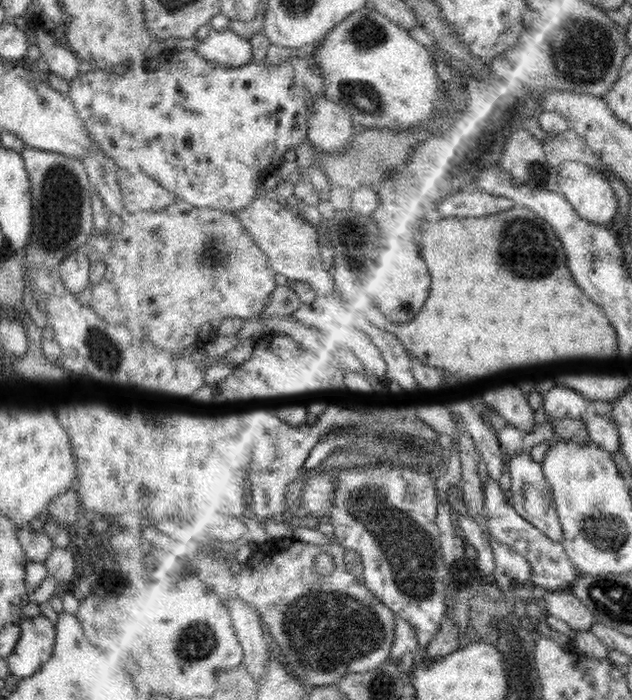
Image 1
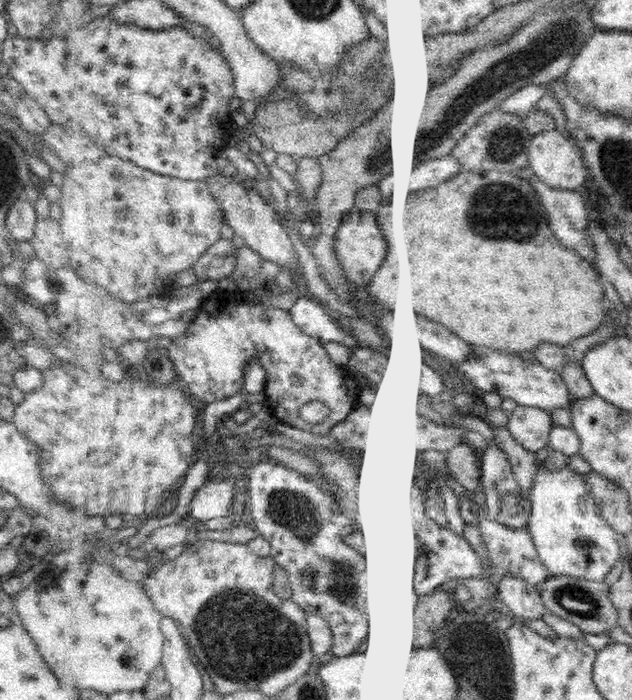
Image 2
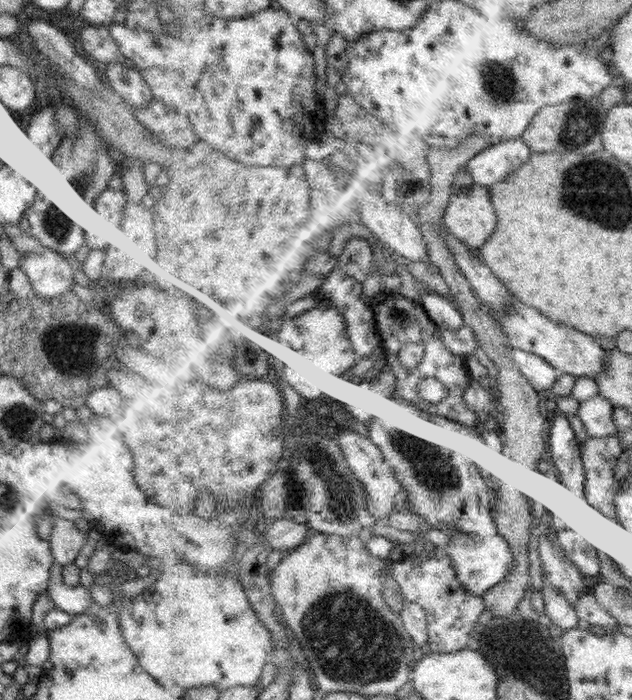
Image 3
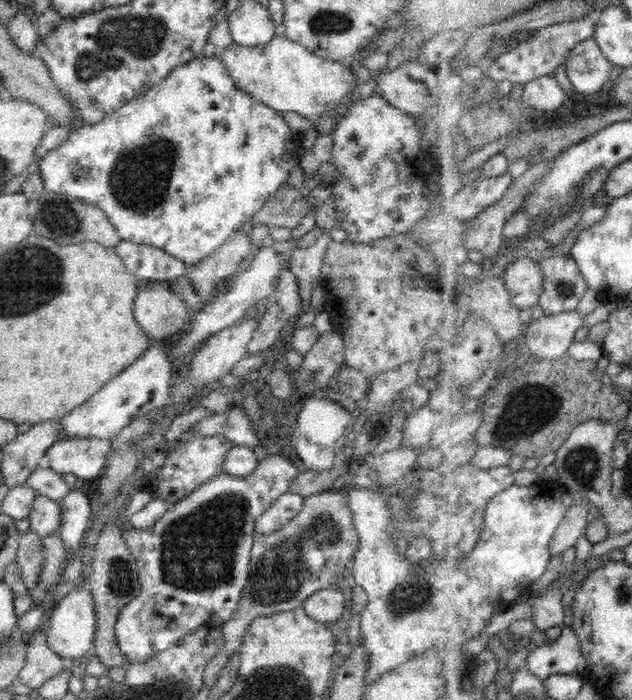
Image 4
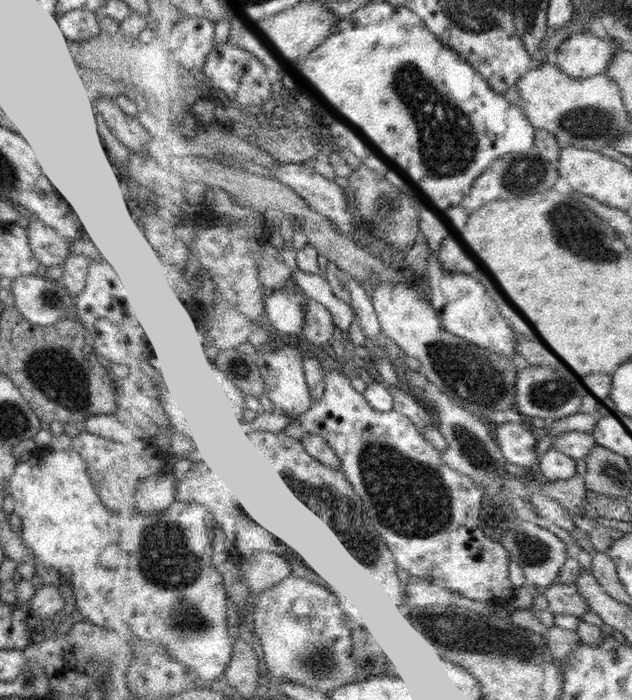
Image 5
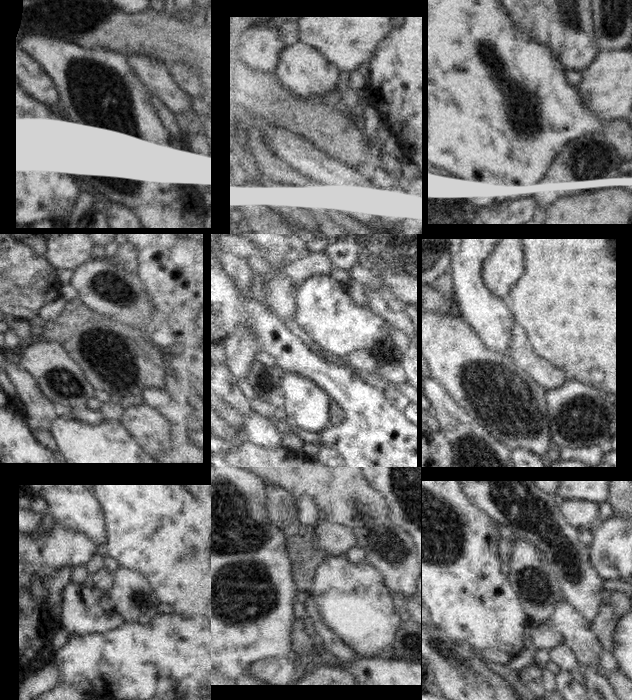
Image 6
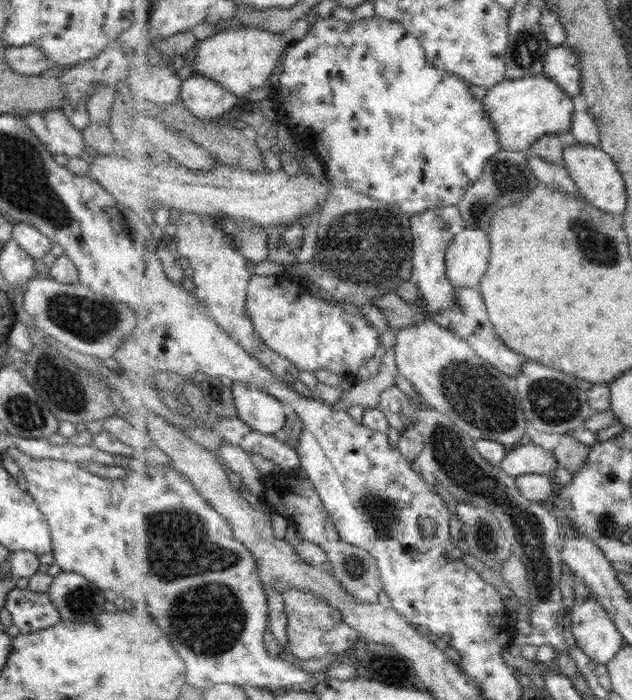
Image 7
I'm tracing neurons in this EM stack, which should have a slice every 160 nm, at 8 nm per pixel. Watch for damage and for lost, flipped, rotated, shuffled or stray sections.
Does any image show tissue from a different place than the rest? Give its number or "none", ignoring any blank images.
none

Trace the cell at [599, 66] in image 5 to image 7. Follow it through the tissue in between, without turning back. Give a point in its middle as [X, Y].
[562, 64]

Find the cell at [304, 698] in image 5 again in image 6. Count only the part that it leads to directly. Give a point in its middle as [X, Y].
[332, 641]

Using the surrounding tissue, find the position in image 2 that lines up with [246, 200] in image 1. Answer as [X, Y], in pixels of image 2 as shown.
[193, 157]

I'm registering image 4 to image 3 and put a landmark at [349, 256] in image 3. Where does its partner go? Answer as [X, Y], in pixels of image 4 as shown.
[292, 350]

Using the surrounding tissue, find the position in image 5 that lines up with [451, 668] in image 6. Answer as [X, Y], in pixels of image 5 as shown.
[442, 633]

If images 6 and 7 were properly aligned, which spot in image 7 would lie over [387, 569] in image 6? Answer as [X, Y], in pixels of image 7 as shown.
[347, 587]

